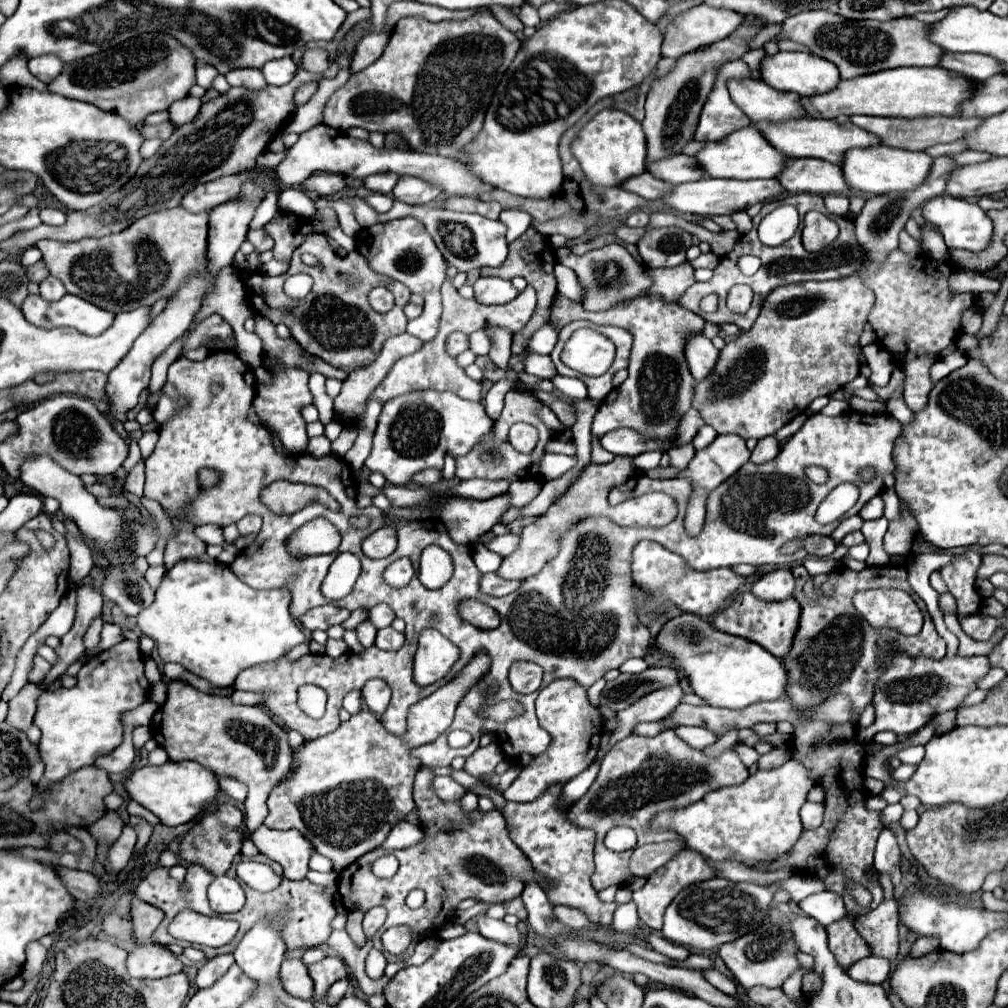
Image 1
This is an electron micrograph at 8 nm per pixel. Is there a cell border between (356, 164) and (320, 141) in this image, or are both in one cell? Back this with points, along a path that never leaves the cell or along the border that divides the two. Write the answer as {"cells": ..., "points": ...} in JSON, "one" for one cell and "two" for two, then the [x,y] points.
{"cells":"one","points":[[344,153]]}

